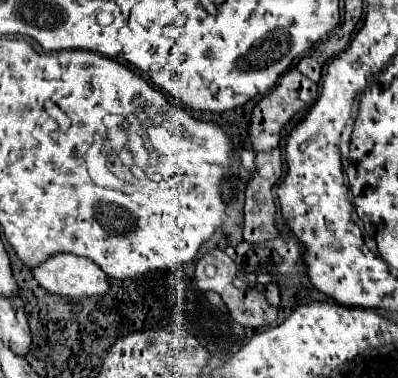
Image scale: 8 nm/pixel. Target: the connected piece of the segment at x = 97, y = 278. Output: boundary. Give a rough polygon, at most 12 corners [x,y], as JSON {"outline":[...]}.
{"outline":[[54,255],[32,273],[70,301],[108,293],[92,259]]}

